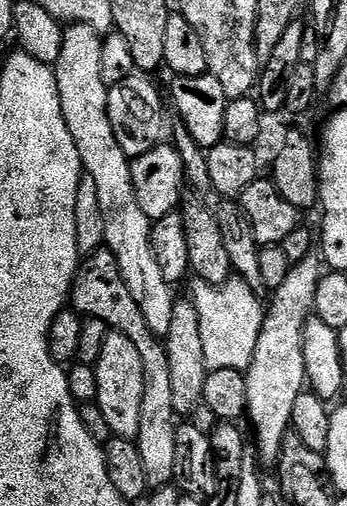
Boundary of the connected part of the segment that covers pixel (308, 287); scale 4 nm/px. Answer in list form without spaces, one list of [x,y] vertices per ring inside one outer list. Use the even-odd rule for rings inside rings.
[[[313,252],[305,260],[294,263],[289,272],[289,280],[281,284],[270,295],[271,306],[266,307],[261,324],[261,336],[257,336],[257,352],[253,352],[251,366],[245,371],[249,384],[249,404],[246,417],[251,418],[255,429],[253,446],[259,449],[258,457],[271,464],[278,463],[283,441],[291,430],[293,403],[297,396],[305,392],[307,373],[305,372],[305,352],[303,351],[303,329],[315,308],[317,284],[325,273],[320,255]]]

